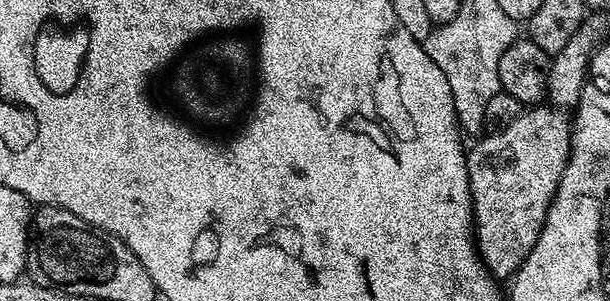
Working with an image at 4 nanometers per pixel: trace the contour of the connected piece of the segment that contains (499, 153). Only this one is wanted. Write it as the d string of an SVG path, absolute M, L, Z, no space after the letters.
M541 103L536 107L526 108L519 119L511 123L511 127L503 127L503 131L498 133L485 133L482 141L474 149L468 150L465 162L473 200L473 235L477 256L494 279L512 278L537 242L541 228L545 225L546 211L556 193L558 179L569 161L570 132L570 114L564 108Z

